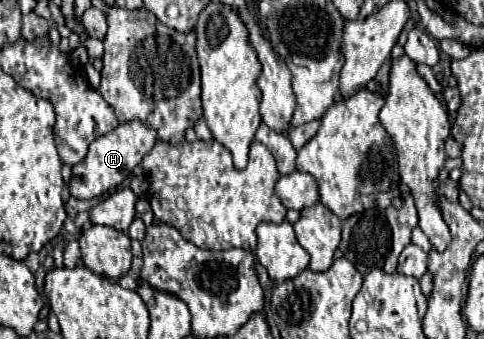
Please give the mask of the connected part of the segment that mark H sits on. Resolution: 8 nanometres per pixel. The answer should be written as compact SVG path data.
M138 119L118 125L114 131L98 137L96 141L92 141L86 159L72 167L72 177L68 181L70 195L76 199L94 199L104 191L118 187L124 179L130 177L134 167L142 163L142 157L154 147L154 143L156 143L154 129L148 129Z

